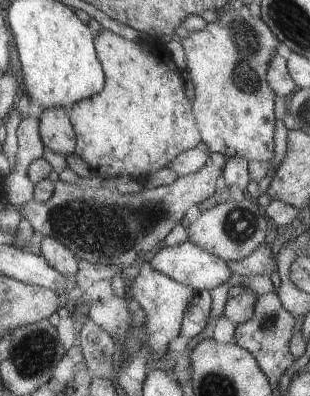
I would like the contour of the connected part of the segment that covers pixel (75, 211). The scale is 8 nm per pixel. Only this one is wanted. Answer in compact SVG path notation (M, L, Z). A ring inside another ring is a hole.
M211 152L206 163L198 171L178 176L170 185L153 189L144 187L143 190L135 194L119 193L109 182L97 182L94 187L86 188L58 180L50 199L45 202L37 202L32 199L20 210L17 209L17 212L20 212L31 223L37 238L49 237L58 240L64 247L74 252L78 261L86 259L92 264L118 265L126 269L132 267L136 259L150 251L152 247L156 247L174 230L193 205L199 205L217 190L216 181L223 174L226 160L225 155Z

